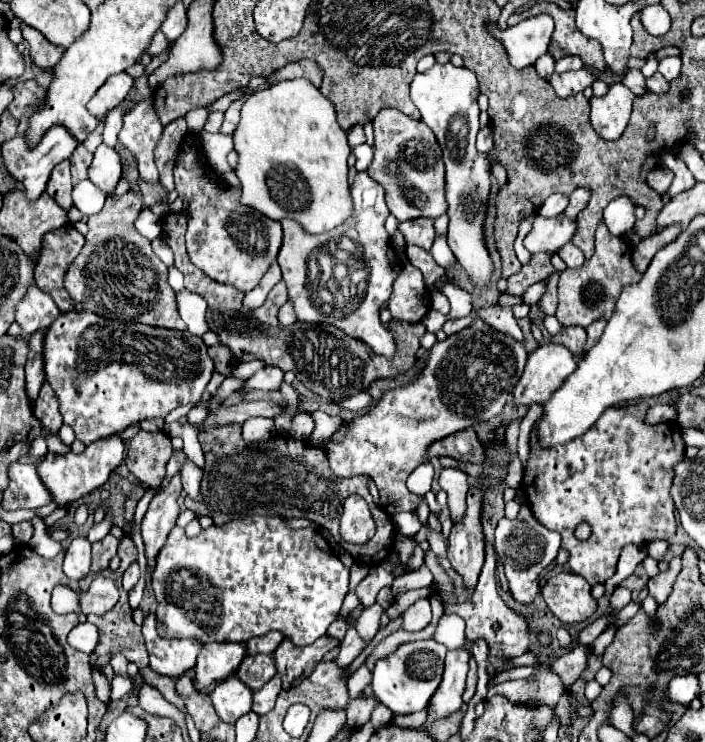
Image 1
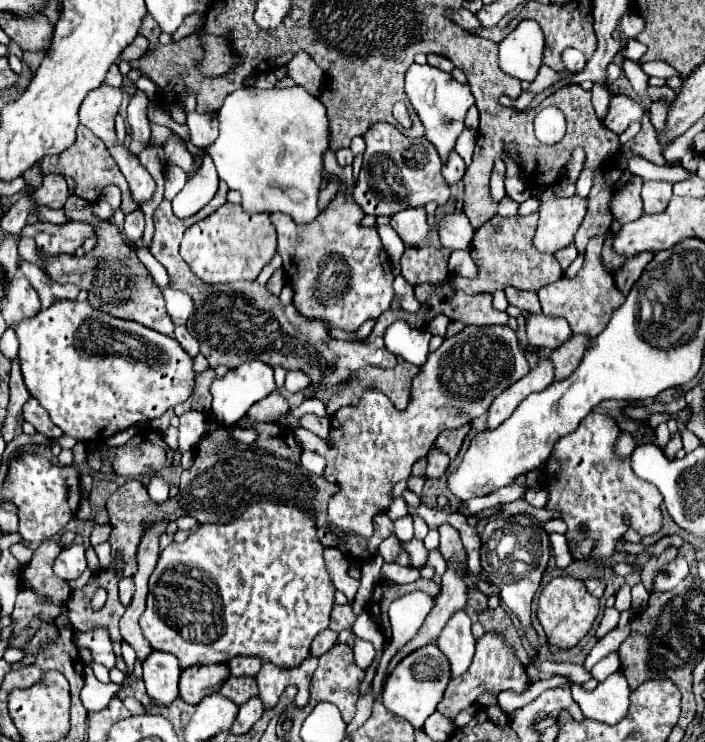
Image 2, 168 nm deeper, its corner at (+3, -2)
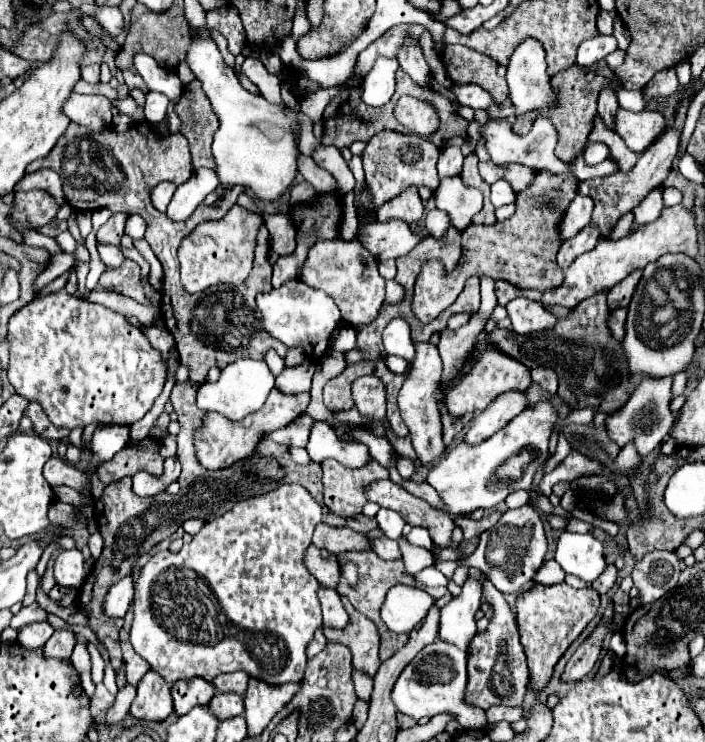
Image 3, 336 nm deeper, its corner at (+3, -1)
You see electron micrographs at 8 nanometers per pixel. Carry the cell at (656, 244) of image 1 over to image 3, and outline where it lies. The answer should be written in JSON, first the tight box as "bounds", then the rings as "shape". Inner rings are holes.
{"bounds":[607,272,641,310],"shape":[[[633,272],[633,274],[629,274],[629,278],[621,280],[617,286],[613,286],[613,288],[609,290],[609,294],[607,294],[607,306],[609,306],[609,310],[621,308],[621,306],[623,306],[623,308],[629,306],[631,296],[633,296],[633,292],[635,292],[635,288],[637,288],[639,278],[641,278],[641,272]]]}

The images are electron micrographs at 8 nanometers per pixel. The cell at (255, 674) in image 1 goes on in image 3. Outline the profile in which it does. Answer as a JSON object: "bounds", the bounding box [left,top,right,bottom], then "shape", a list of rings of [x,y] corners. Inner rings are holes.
{"bounds":[209,692,243,720],"shape":[[[219,692],[209,702],[209,712],[219,720],[241,716],[243,714],[243,696],[239,696],[239,694],[221,694]]]}

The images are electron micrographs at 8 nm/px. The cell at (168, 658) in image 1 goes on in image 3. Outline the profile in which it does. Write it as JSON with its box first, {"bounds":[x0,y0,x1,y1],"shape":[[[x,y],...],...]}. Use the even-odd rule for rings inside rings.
{"bounds":[129,670,171,722],"shape":[[[149,670],[137,686],[137,698],[133,700],[129,714],[141,722],[163,722],[171,712],[171,688],[157,672]]]}

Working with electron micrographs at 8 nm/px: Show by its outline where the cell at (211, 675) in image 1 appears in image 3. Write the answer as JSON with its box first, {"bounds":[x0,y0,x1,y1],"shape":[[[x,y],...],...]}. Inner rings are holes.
{"bounds":[171,678,215,716],"shape":[[[193,678],[193,680],[181,680],[171,686],[173,696],[173,712],[177,716],[187,714],[195,706],[207,706],[215,694],[215,686],[207,680]]]}

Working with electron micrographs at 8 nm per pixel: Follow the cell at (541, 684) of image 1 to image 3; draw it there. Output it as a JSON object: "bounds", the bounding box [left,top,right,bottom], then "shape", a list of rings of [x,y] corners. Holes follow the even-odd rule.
{"bounds":[467,504,547,594],"shape":[[[525,504],[517,510],[507,510],[491,530],[485,530],[481,534],[477,550],[467,558],[467,562],[473,568],[481,568],[483,572],[487,572],[493,586],[503,594],[509,594],[521,592],[531,582],[533,574],[541,568],[545,560],[545,552],[547,538],[543,530],[543,520],[531,504]]]}

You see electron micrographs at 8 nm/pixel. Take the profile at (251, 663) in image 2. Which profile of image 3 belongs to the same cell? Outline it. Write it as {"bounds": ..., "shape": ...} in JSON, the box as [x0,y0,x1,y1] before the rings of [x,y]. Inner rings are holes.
{"bounds":[213,672,249,694],"shape":[[[231,672],[231,674],[221,674],[213,680],[213,686],[217,692],[235,692],[235,694],[245,694],[247,690],[249,676],[245,672]]]}

